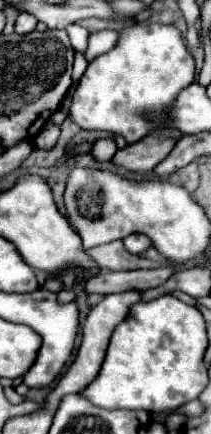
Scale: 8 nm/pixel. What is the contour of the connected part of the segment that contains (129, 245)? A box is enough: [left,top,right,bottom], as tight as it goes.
[123,234,151,254]

